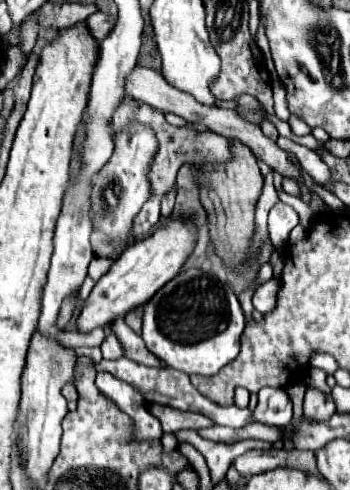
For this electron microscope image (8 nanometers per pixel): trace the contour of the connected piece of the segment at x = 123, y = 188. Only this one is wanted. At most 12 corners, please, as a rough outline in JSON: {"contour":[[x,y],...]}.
{"contour":[[134,123],[92,189],[94,227],[126,235],[150,195],[156,139]]}

